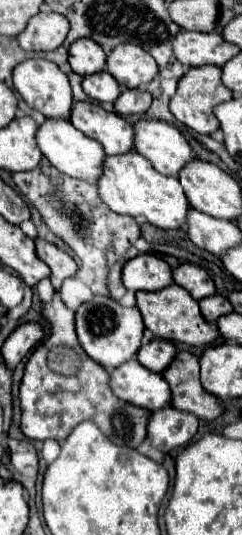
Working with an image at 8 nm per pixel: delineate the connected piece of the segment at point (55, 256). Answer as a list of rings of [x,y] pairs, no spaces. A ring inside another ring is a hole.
[[[35,238],[35,250],[37,250],[37,256],[51,268],[49,280],[51,280],[51,284],[53,284],[55,290],[61,288],[61,284],[63,284],[65,278],[75,276],[75,272],[77,272],[75,260],[67,252],[59,250],[55,244],[45,242],[41,238]]]

